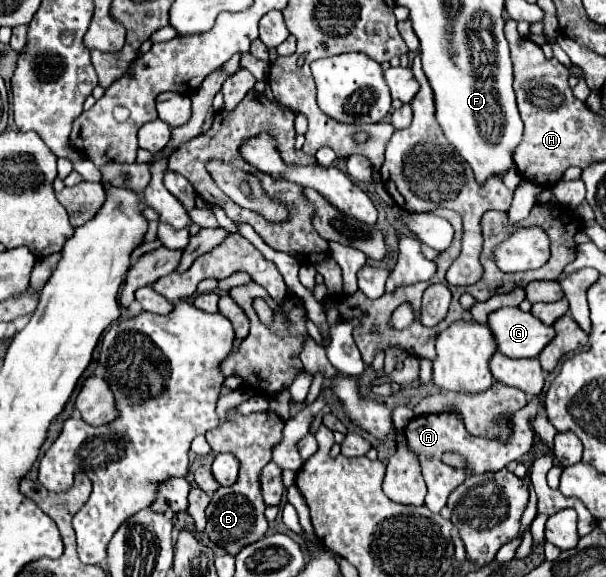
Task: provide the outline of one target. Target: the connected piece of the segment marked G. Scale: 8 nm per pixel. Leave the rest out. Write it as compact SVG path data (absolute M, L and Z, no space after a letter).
M502 307L498 311L492 311L488 315L488 327L494 335L496 341L496 349L512 359L518 357L538 357L538 353L554 339L554 329L550 325L544 325L542 321L538 321L536 317L532 317L532 313L524 313L518 307Z

